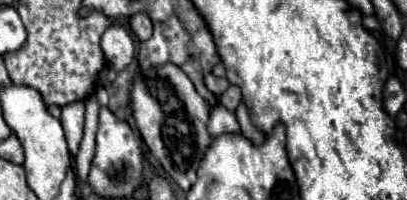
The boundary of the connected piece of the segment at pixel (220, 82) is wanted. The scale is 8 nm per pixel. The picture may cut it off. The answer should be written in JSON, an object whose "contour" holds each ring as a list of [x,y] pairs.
{"contour":[[[210,73],[210,75],[206,75],[204,83],[206,83],[206,87],[208,87],[216,97],[220,97],[220,95],[230,87],[230,83],[228,83],[224,77],[214,77],[212,73]]]}

